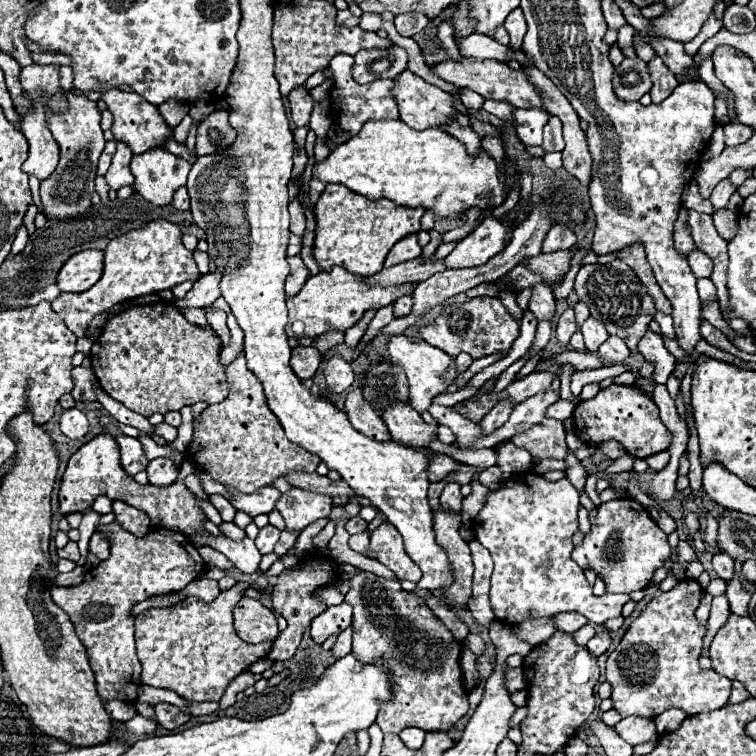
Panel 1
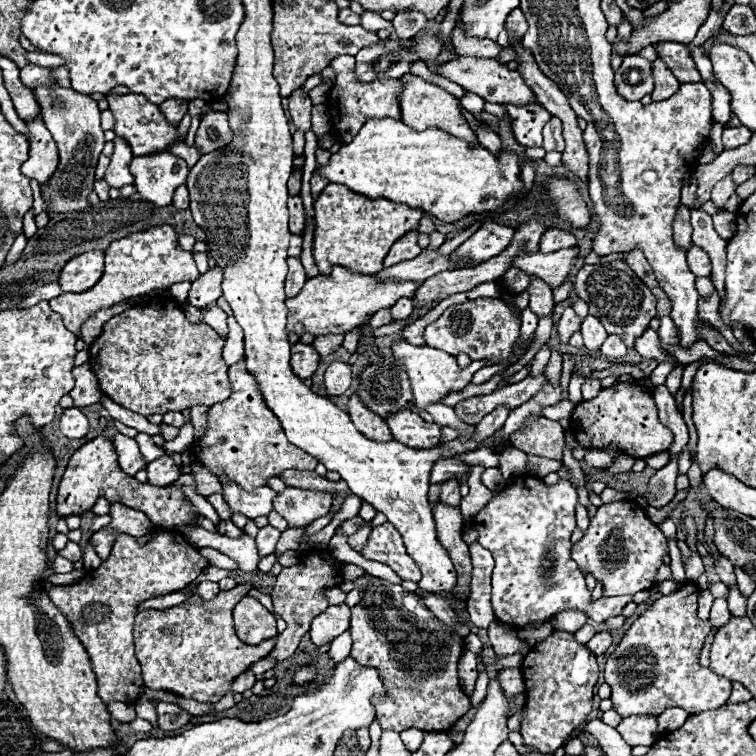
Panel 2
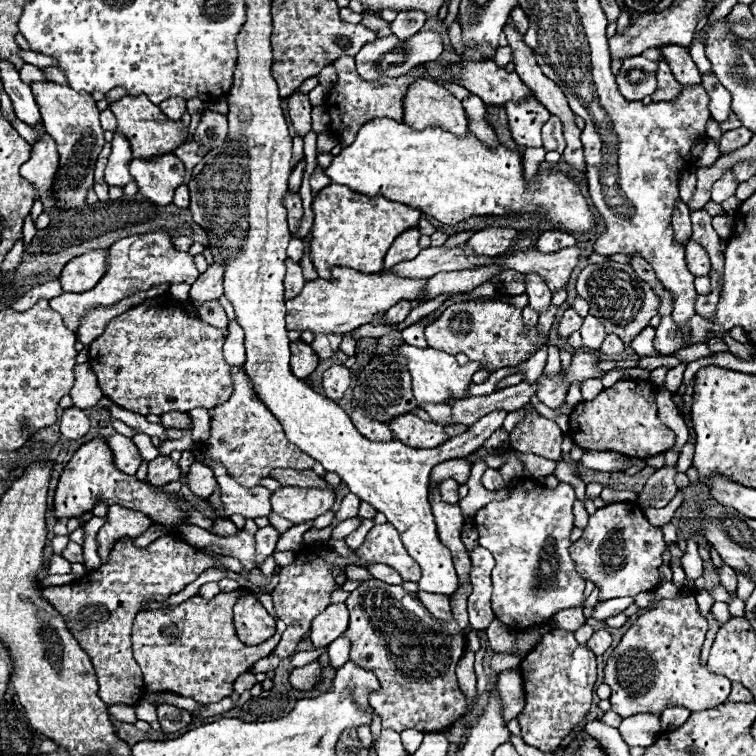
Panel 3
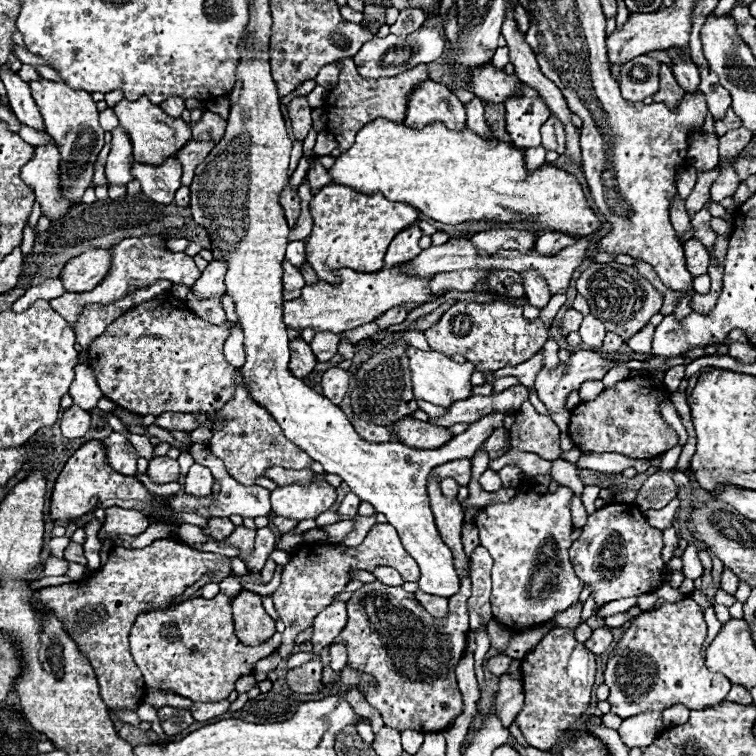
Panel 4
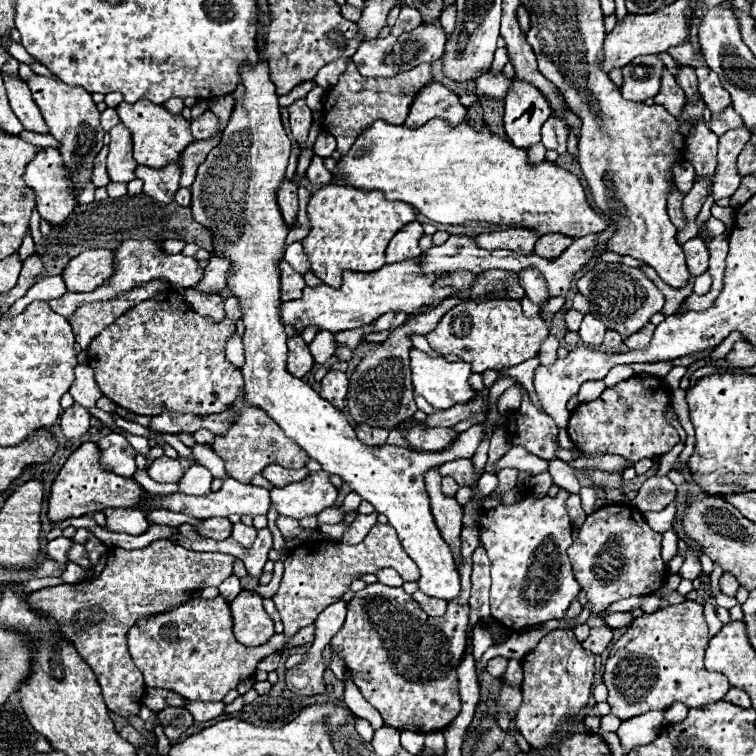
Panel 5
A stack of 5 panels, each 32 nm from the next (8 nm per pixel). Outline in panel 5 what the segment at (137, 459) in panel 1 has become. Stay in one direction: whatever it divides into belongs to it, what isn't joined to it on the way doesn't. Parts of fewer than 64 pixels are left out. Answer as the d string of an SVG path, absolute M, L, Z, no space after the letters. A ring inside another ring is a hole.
M108 434L106 438L98 440L102 452L102 464L110 472L118 476L132 476L136 472L136 450L122 434Z

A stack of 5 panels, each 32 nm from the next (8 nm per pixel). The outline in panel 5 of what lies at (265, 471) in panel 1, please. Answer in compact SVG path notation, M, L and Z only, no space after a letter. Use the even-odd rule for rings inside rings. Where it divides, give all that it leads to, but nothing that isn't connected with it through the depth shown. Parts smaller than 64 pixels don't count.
M244 390L238 392L236 402L232 406L226 406L226 410L238 412L238 416L222 436L214 438L212 450L226 462L226 472L234 480L242 484L252 484L252 478L256 474L262 474L262 470L270 464L280 464L284 468L304 468L306 466L308 454L300 450L300 446L294 444L290 438L286 438L282 428L264 410L250 406L244 398Z

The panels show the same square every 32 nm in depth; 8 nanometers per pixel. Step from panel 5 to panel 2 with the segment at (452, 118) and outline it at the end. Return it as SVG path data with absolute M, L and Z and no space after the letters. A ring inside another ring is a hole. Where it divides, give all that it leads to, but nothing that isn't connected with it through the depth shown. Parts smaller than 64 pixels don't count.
M404 74L400 80L402 80L402 92L400 92L398 102L400 102L400 114L402 114L402 122L404 124L408 124L410 128L416 128L416 130L424 130L424 128L430 128L430 126L438 126L438 128L454 134L456 138L462 138L470 146L476 146L478 144L476 134L462 120L464 116L460 112L458 98L454 98L446 90L442 90L436 84L430 84L430 82L422 80L422 78L414 76L414 74Z

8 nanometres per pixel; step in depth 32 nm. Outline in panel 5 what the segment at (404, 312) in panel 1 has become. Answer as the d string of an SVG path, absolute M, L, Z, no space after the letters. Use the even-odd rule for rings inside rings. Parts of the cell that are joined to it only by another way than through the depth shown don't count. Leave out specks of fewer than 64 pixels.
M382 314L382 318L378 318L378 322L374 322L374 330L382 332L388 328L396 328L402 322L406 322L406 318L408 318L406 314Z

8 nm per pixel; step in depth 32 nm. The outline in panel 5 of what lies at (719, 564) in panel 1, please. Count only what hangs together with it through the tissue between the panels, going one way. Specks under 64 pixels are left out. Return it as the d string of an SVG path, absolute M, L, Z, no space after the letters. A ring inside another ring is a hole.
M722 574L720 578L720 590L726 594L726 596L736 596L736 590L738 590L738 580L732 576L732 574Z

